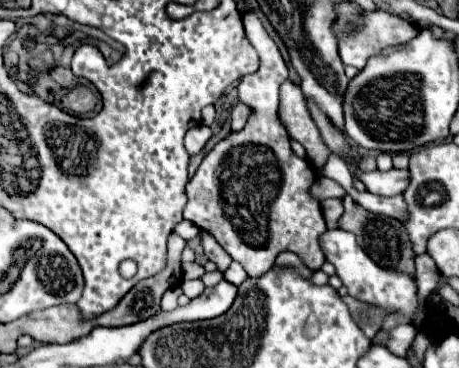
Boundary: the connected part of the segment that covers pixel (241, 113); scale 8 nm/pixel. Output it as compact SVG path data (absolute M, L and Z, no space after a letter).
M237 103L237 105L233 107L233 115L231 115L231 129L233 129L233 131L239 131L239 129L247 123L249 113L251 113L251 109L249 109L247 105Z

